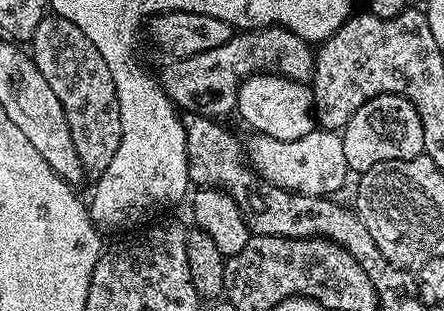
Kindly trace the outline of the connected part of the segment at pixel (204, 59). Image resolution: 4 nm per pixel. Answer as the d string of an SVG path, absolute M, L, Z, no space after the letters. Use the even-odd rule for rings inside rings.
M260 27L258 29L247 29L242 34L235 33L229 41L225 41L225 45L217 45L217 49L209 49L205 53L197 53L193 57L185 57L184 59L171 59L167 61L167 64L163 67L163 72L158 72L157 78L160 85L163 87L163 92L171 98L171 102L175 104L176 108L180 112L191 111L194 115L204 115L207 119L218 120L219 115L227 115L236 110L235 102L237 101L237 93L239 87L242 85L243 80L249 78L251 75L258 75L260 73L266 73L268 75L284 75L286 79L295 79L298 83L307 83L310 80L311 74L315 72L315 51L313 50L312 44L308 43L307 40L297 37L295 33L284 27Z

